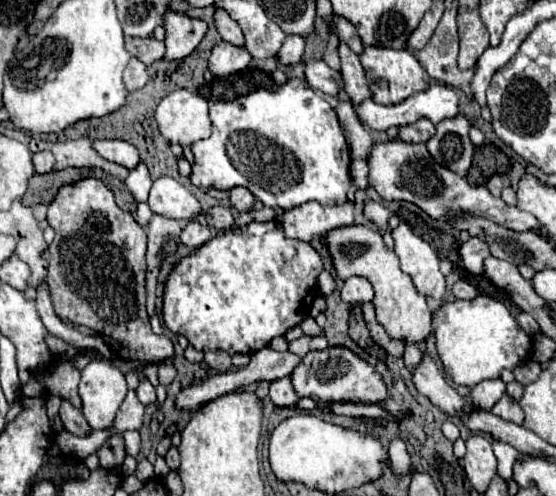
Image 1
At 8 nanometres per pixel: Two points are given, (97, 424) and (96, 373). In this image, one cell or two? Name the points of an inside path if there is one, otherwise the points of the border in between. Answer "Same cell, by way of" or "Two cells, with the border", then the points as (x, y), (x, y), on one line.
Same cell, by way of (102, 399)

